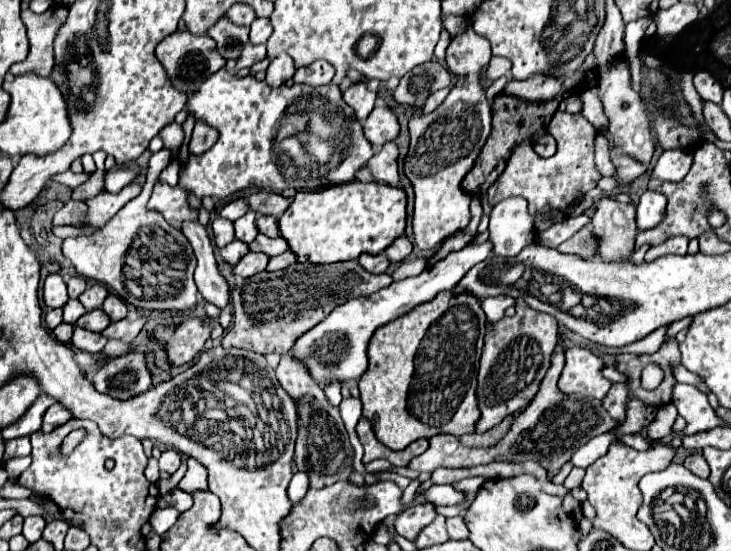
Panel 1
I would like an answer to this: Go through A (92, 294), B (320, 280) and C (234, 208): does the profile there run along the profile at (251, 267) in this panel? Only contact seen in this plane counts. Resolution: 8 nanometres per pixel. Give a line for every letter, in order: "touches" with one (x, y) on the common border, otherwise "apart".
A: apart
B: touches (255, 273)
C: apart

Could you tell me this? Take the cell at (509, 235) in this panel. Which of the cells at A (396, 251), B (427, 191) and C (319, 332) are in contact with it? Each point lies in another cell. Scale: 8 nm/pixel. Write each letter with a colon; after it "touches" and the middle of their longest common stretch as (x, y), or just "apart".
A: apart
B: apart
C: touches (491, 247)

